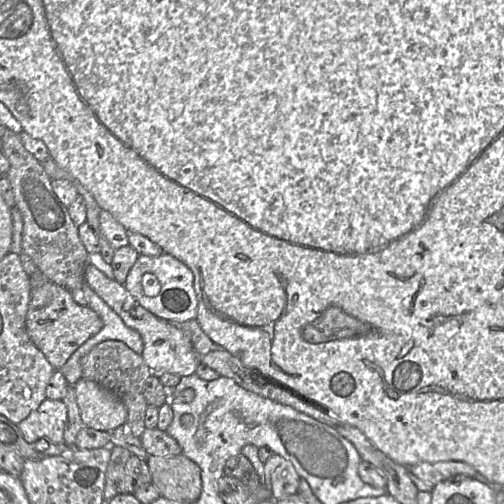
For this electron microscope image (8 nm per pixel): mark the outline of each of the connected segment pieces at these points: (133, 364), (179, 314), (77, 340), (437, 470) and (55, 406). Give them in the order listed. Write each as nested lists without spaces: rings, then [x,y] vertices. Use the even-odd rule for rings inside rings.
[[[106,340],[94,346],[82,358],[81,366],[83,378],[114,392],[122,400],[128,413],[125,425],[135,437],[140,438],[145,429],[144,417],[148,406],[143,396],[143,387],[152,373],[142,356],[121,341]]]
[[[163,252],[158,256],[139,255],[127,275],[124,287],[140,306],[161,319],[180,323],[196,318],[198,299],[193,272],[168,253]]]
[[[20,253],[20,259],[32,286],[25,319],[27,334],[53,368],[58,370],[75,350],[101,330],[102,320],[90,307],[77,304],[70,291],[49,281],[27,255]]]
[[[461,461],[421,462],[407,468],[432,486],[455,477],[468,477],[482,483],[482,475],[471,465]]]
[[[46,398],[17,425],[28,443],[45,439],[49,443],[62,444],[66,422],[67,408],[63,401]]]

